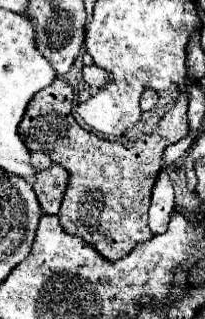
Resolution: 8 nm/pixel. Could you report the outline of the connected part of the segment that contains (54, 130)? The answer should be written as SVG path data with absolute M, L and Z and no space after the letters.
M55 79L29 101L17 133L29 151L47 153L53 163L63 165L69 173L63 205L59 209L63 229L87 241L103 259L117 261L153 237L147 225L147 209L151 189L161 171L161 149L185 137L189 97L185 89L179 89L175 107L163 115L157 129L137 141L125 143L105 141L81 129L69 113L69 101L73 101L71 85L63 79Z

